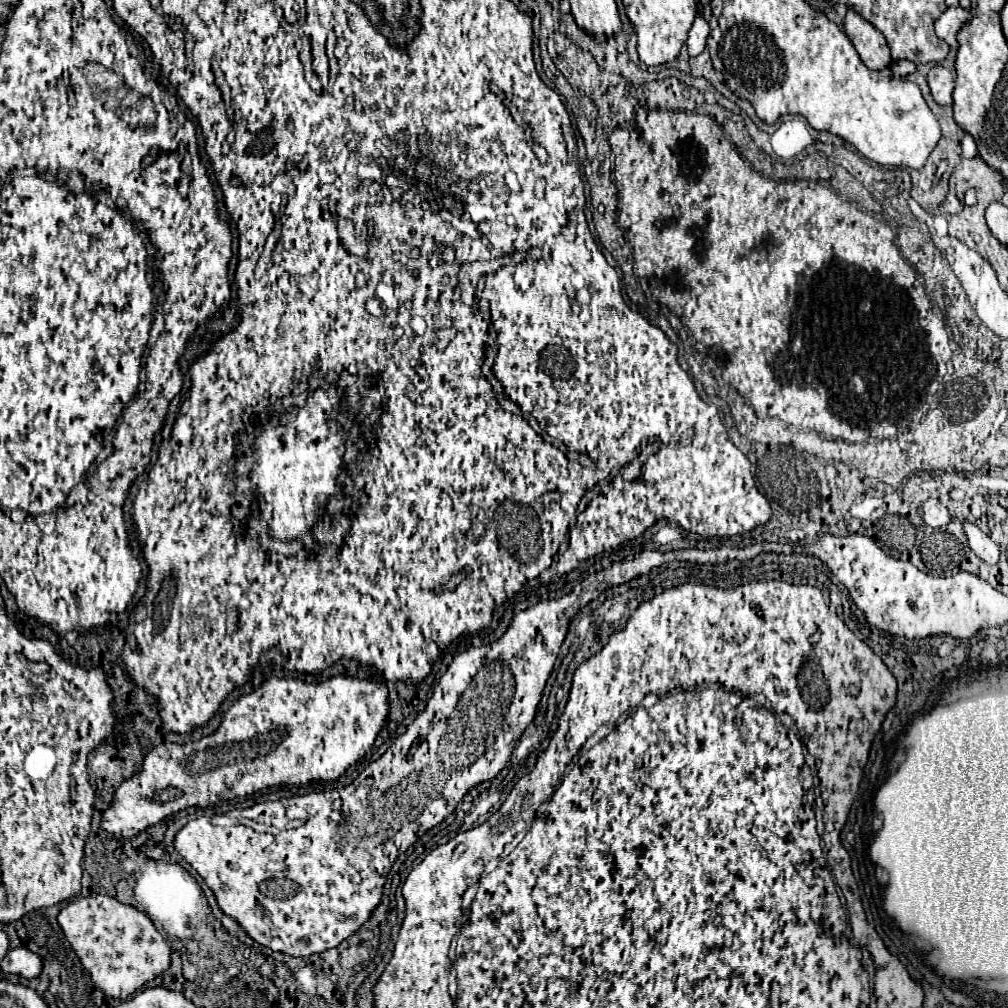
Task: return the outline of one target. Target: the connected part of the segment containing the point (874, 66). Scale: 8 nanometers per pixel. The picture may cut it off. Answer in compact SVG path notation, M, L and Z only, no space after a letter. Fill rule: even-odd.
M848 10L844 18L844 28L856 52L860 54L860 60L870 70L884 70L890 66L892 58L890 58L890 48L884 40L884 34L878 32L870 22L866 22L854 10Z

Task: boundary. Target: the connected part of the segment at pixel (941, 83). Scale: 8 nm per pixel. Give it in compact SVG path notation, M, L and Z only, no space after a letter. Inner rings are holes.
M934 66L928 72L928 84L932 90L932 96L938 104L952 104L952 90L954 90L954 76L944 66Z

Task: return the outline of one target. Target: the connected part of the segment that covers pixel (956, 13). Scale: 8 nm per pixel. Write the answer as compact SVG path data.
M962 6L958 8L948 8L938 20L936 20L936 34L938 38L946 40L950 44L952 50L958 48L958 42L956 42L956 34L960 32L960 28L964 28L964 24L968 24L970 20L970 12L964 10Z

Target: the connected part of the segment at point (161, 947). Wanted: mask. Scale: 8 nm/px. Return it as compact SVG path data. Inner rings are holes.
M92 894L72 900L60 910L60 920L72 950L90 972L96 988L106 996L126 1000L148 980L154 980L170 966L170 948L152 920L134 906L122 904L112 896Z

